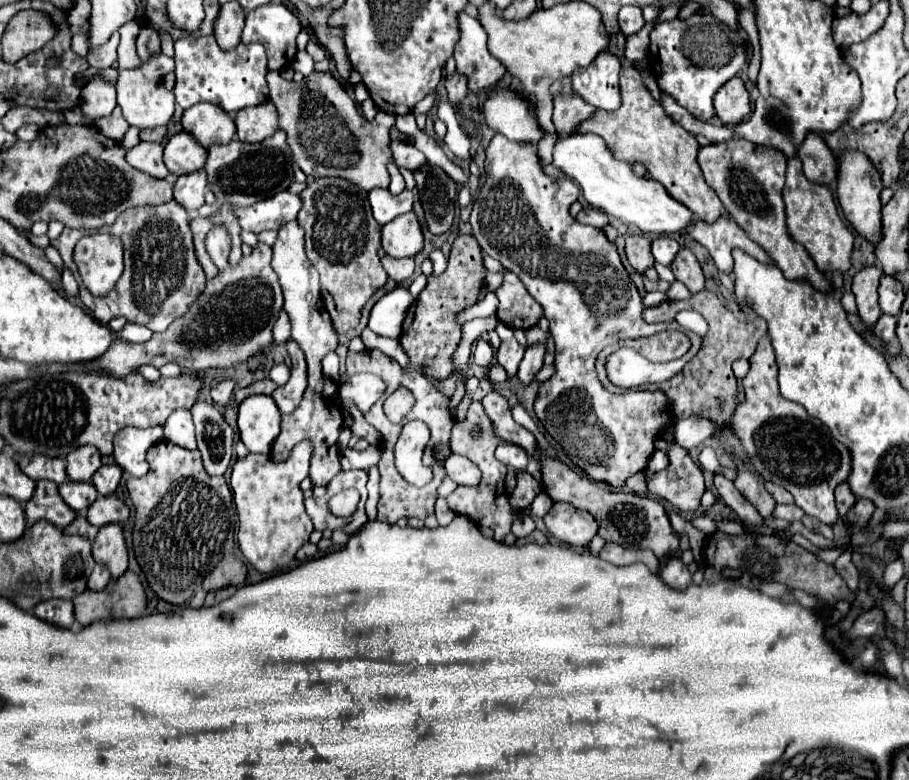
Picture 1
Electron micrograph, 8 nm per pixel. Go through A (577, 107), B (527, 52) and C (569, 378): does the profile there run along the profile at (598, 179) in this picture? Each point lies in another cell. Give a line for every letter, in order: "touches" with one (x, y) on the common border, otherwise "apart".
A: touches (566, 135)
B: touches (553, 148)
C: touches (573, 181)

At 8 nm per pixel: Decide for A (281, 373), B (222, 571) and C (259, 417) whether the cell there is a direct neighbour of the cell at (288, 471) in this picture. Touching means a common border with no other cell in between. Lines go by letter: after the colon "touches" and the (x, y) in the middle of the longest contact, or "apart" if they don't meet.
A: apart
B: touches (244, 560)
C: touches (259, 453)

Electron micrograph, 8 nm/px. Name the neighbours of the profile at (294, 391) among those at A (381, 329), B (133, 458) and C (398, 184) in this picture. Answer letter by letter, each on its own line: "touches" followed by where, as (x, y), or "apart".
A: apart
B: apart
C: apart

